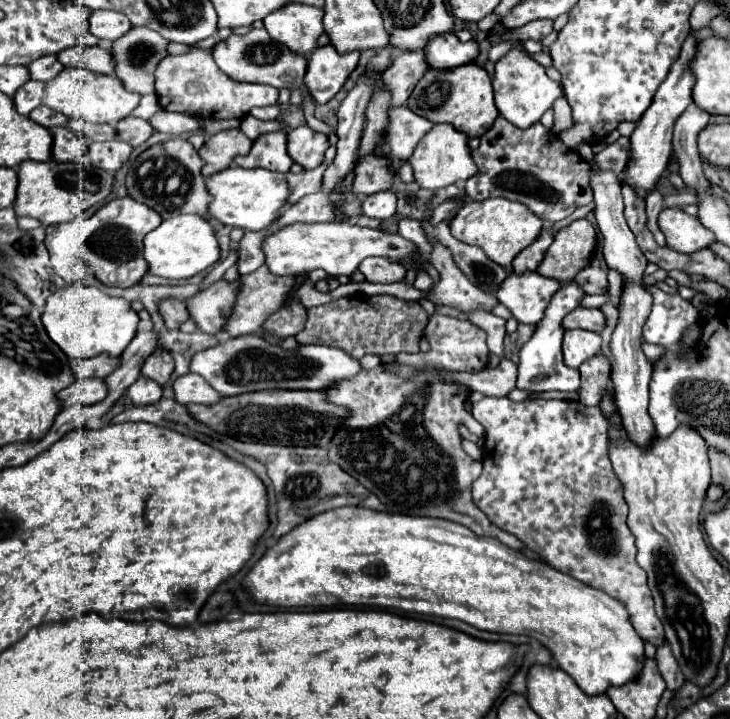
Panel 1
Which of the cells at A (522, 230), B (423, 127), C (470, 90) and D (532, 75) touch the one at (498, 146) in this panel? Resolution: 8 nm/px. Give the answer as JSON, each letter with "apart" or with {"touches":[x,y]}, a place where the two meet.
{"A":{"touches":[511,200]},"B":"apart","C":{"touches":[489,127]},"D":{"touches":[515,125]}}

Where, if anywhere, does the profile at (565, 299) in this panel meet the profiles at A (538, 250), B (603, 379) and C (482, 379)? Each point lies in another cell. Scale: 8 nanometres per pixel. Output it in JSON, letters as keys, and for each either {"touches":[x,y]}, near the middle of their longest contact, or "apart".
{"A":"apart","B":{"touches":[580,379]},"C":{"touches":[517,373]}}

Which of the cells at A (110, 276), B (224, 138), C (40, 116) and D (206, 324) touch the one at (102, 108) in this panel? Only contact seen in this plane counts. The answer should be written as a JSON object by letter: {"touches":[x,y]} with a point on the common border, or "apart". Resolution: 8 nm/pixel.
{"A":"apart","B":"apart","C":{"touches":[50,107]},"D":"apart"}

